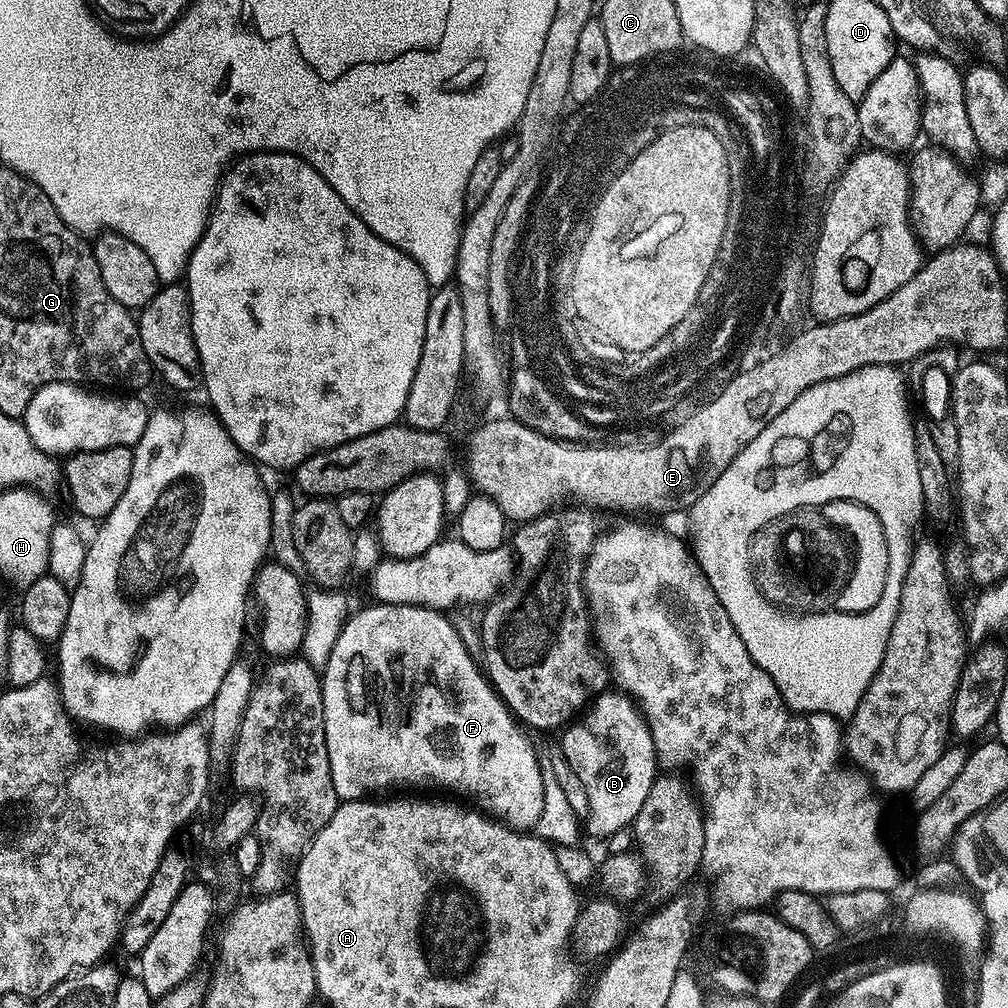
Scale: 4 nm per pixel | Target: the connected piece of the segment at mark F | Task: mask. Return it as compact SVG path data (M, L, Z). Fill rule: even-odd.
M373 603L373 608L364 608L361 612L353 611L348 617L348 621L344 624L344 629L338 634L338 642L334 642L334 650L330 650L330 662L326 662L326 666L322 670L322 687L324 689L324 733L326 734L326 750L330 758L330 774L334 778L334 790L337 797L341 801L345 800L363 800L371 797L373 794L380 794L383 788L445 788L448 792L457 792L460 796L469 796L473 800L471 803L475 805L479 811L497 819L501 824L507 824L510 828L517 830L535 829L536 823L542 818L543 810L543 782L542 774L539 770L539 762L537 760L537 749L532 749L532 744L528 741L529 733L514 719L511 712L504 705L500 695L497 694L495 688L492 687L487 675L482 671L481 665L475 664L470 658L470 654L466 654L466 646L462 646L462 638L458 638L458 634L454 630L451 619L443 611L434 608L419 608L413 604L381 604Z

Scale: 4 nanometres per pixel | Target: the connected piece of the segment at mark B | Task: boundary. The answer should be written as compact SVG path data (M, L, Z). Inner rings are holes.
M605 690L596 697L594 703L577 719L563 729L564 737L560 746L564 750L562 758L574 768L586 790L588 799L588 815L586 832L601 838L610 837L616 830L631 825L636 819L638 810L642 810L642 802L646 802L646 794L650 794L650 786L658 775L658 761L652 735L648 723L640 709L627 695L616 690Z

